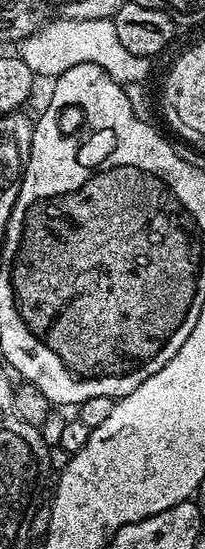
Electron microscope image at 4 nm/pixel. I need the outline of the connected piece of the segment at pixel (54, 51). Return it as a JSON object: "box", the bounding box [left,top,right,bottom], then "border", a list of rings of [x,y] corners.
{"box":[16,17,151,85],"border":[[[62,17],[47,21],[45,26],[17,43],[16,54],[37,77],[57,78],[76,64],[96,63],[122,85],[143,83],[150,72],[151,59],[128,52],[116,33],[113,19],[72,20]]]}

